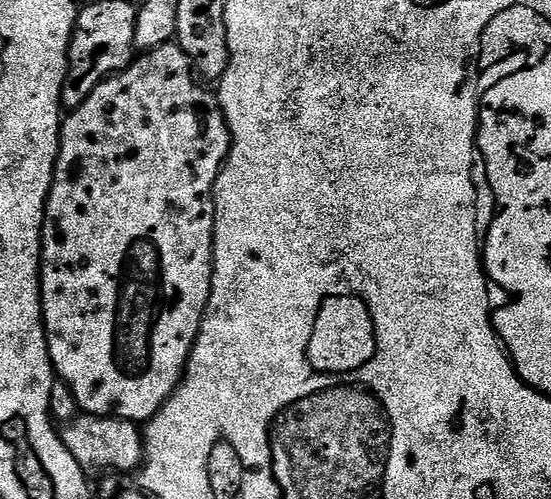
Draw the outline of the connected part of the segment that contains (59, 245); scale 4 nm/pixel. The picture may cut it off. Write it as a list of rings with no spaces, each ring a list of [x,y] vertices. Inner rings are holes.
[[[176,43],[162,45],[158,49],[152,49],[135,56],[124,72],[115,73],[113,77],[102,81],[100,87],[96,87],[96,91],[92,91],[92,95],[88,95],[88,99],[84,99],[84,103],[80,103],[80,107],[73,110],[63,120],[58,156],[54,163],[54,182],[46,200],[46,218],[42,224],[42,321],[46,325],[46,342],[57,380],[64,382],[72,391],[72,395],[76,395],[79,410],[91,417],[119,417],[135,423],[151,421],[160,411],[160,407],[164,407],[168,398],[178,390],[178,385],[185,378],[186,364],[190,362],[190,353],[194,349],[198,333],[202,329],[202,321],[206,317],[206,308],[210,302],[210,284],[214,278],[214,184],[220,175],[222,166],[226,164],[226,158],[230,155],[231,143],[230,128],[226,125],[226,116],[222,113],[218,98],[211,90],[209,93],[205,88],[209,89],[205,84],[196,80],[196,74],[190,68],[188,55],[184,55],[182,48]]]

